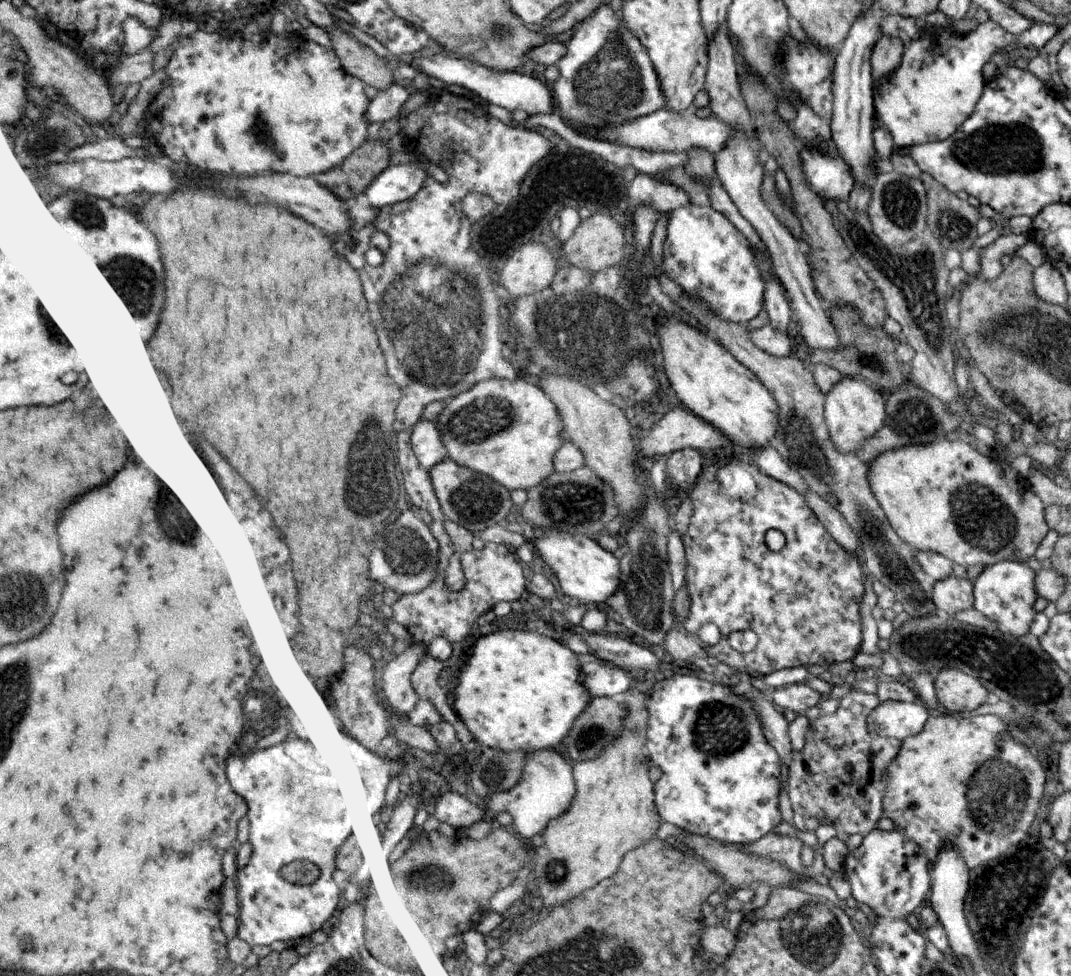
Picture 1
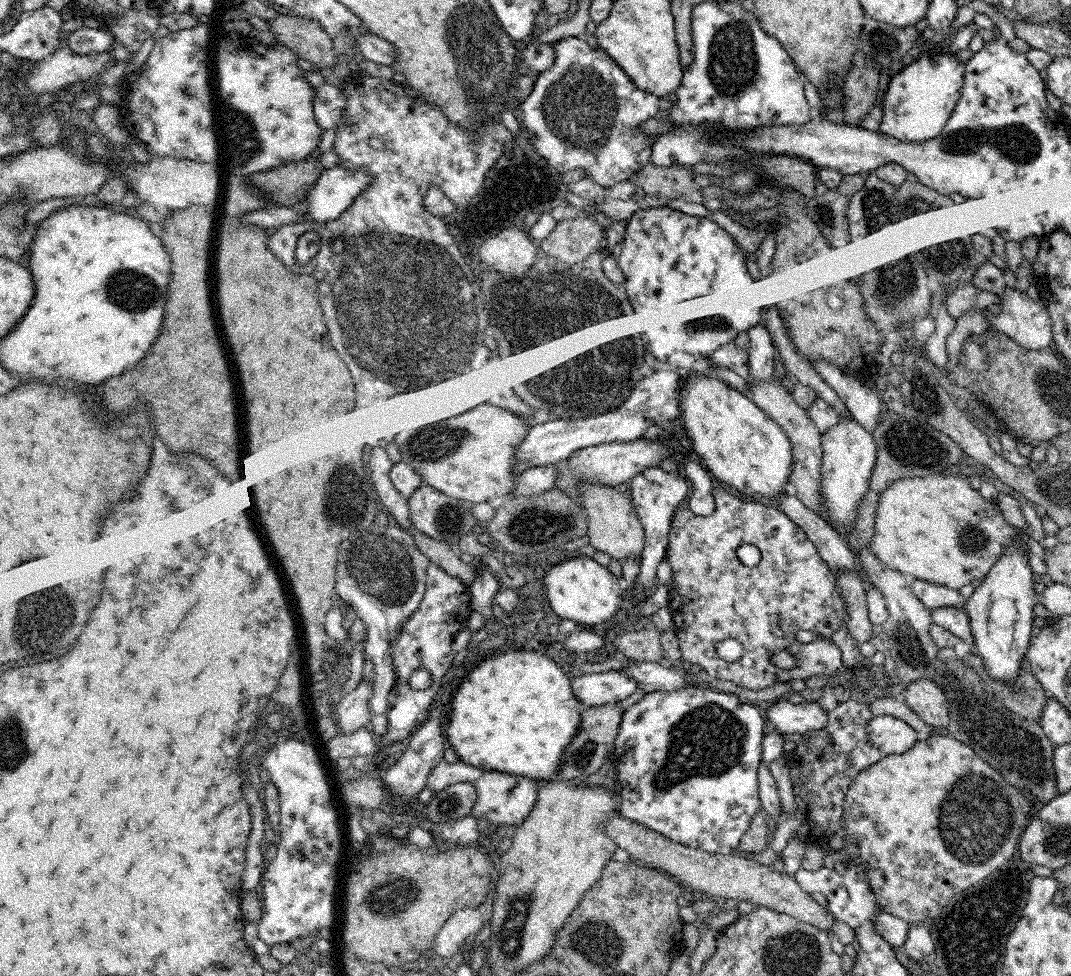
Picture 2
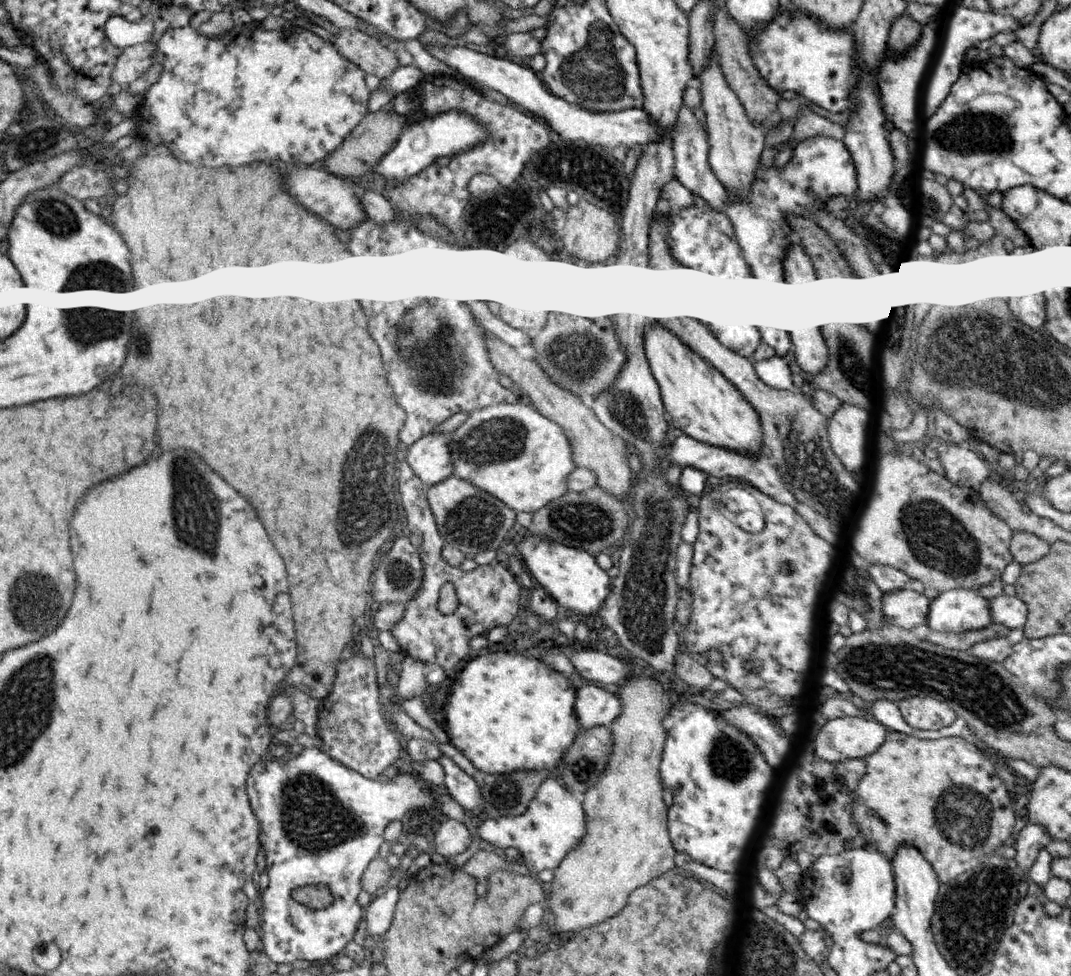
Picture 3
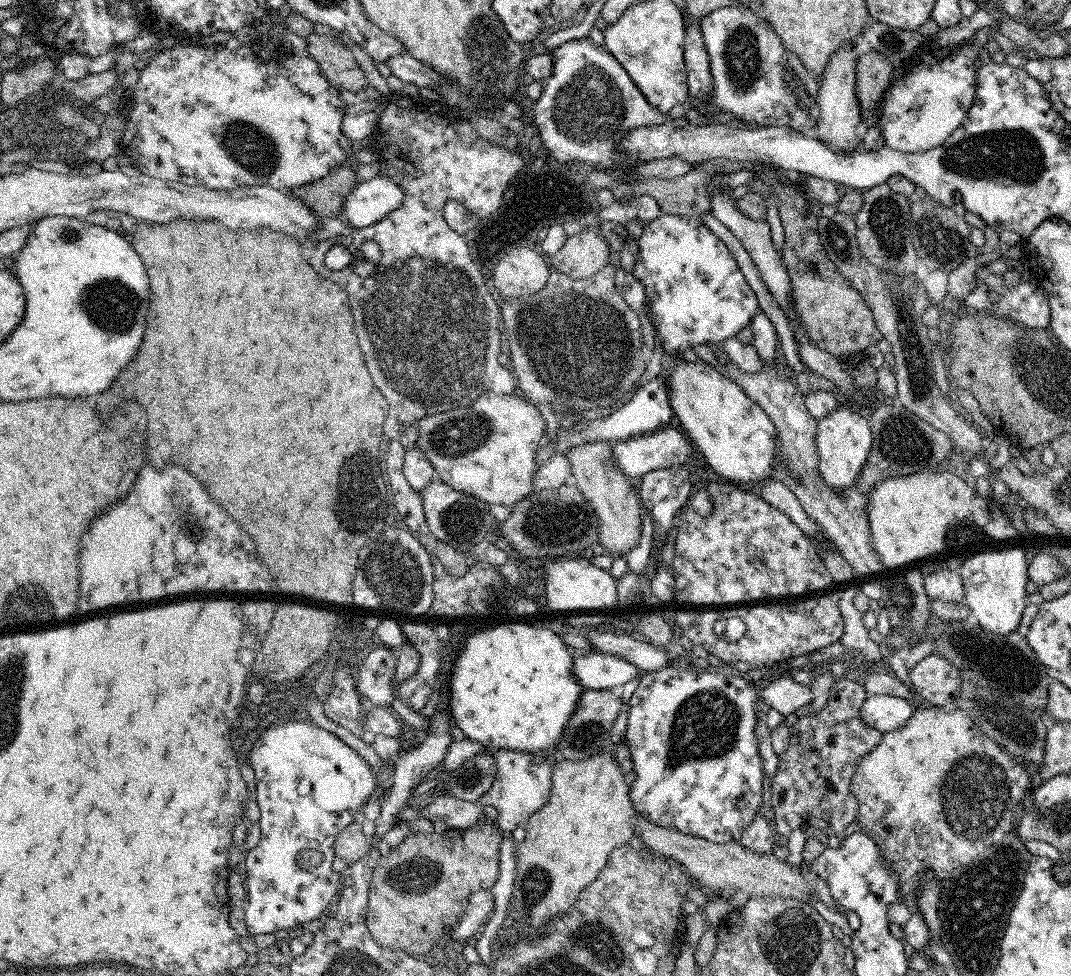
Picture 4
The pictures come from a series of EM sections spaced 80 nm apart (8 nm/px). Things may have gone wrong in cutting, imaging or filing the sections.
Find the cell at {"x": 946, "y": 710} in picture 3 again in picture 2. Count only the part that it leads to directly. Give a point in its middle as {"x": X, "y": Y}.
{"x": 926, "y": 700}

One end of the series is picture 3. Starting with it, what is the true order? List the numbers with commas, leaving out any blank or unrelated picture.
3, 1, 4, 2

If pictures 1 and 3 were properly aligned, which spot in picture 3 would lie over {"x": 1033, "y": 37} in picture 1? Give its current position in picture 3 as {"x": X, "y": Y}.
{"x": 1011, "y": 19}

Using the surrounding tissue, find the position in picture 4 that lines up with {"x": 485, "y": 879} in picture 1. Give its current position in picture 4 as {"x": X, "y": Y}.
{"x": 475, "y": 879}

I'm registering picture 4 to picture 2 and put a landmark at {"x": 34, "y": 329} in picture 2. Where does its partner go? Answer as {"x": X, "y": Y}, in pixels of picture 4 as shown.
{"x": 28, "y": 342}

